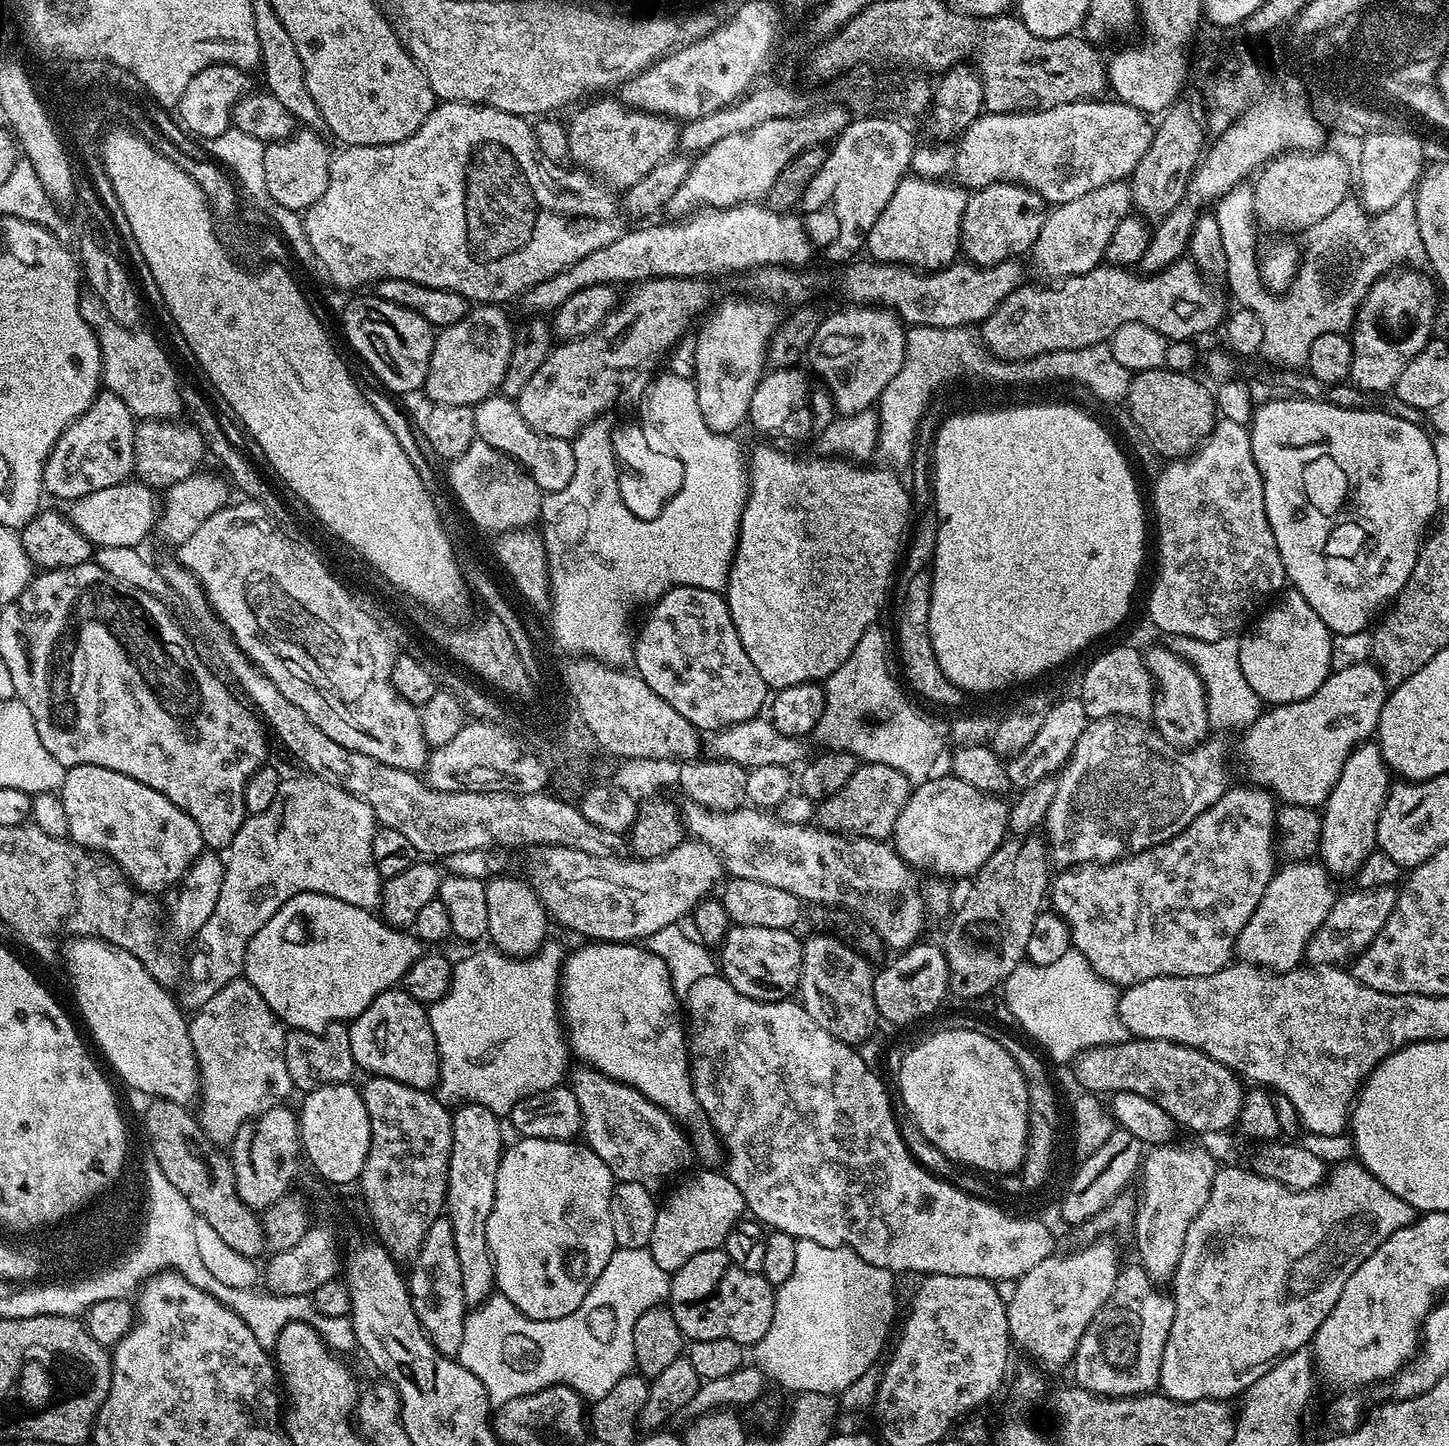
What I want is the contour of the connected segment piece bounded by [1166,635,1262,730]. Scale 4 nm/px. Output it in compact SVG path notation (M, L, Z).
M1235 635L1218 638L1214 642L1174 636L1167 641L1166 647L1174 654L1181 656L1183 660L1187 660L1192 669L1203 677L1209 729L1237 728L1237 730L1243 730L1258 719L1262 711L1262 701L1258 694L1254 694L1254 686L1246 682L1246 674L1242 674L1240 640Z

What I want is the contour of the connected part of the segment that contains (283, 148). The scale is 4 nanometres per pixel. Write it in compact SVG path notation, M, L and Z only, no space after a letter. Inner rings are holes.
M296 130L288 139L265 147L266 190L272 204L303 213L311 204L318 202L322 194L326 194L333 153L328 152L328 144L320 135L316 130Z

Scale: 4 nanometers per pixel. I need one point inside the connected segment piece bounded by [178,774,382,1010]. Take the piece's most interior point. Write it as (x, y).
(316, 837)

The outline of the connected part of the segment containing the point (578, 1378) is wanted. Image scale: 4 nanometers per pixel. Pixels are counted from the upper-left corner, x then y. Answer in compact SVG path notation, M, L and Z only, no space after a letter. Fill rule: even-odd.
M617 1248L610 1262L606 1262L606 1270L598 1274L596 1281L590 1286L586 1298L582 1298L582 1306L570 1314L557 1320L532 1320L523 1316L510 1302L510 1298L493 1294L475 1310L467 1313L462 1330L462 1346L458 1353L460 1365L474 1378L486 1386L489 1405L499 1406L510 1402L510 1398L525 1396L555 1384L564 1384L572 1388L588 1402L606 1398L614 1385L622 1382L633 1371L634 1358L634 1322L646 1314L646 1310L663 1305L668 1299L669 1273L654 1262L647 1248Z

